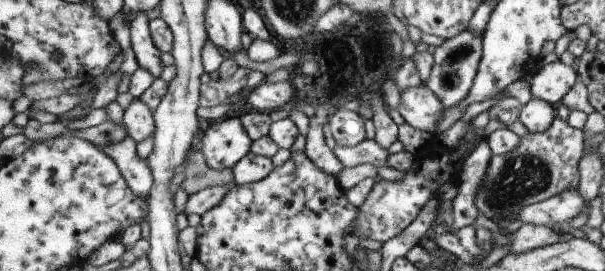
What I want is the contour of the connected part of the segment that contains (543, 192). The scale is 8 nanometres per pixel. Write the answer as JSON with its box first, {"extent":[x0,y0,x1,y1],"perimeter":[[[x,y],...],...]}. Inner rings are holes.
{"extent":[474,117,586,228],"perimeter":[[[557,117],[549,130],[542,133],[529,131],[520,139],[520,145],[513,152],[491,156],[474,199],[480,214],[500,228],[507,228],[509,221],[495,219],[500,216],[499,212],[503,212],[503,217],[511,217],[511,212],[580,186],[580,162],[586,150],[586,138],[582,129],[573,128]]]}

